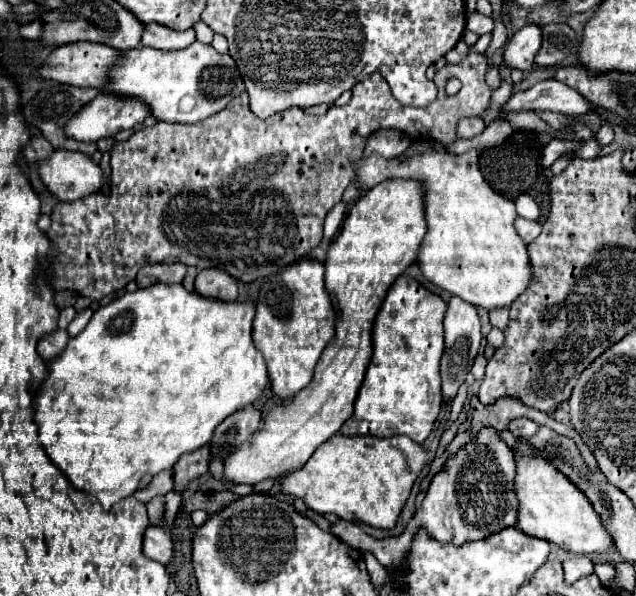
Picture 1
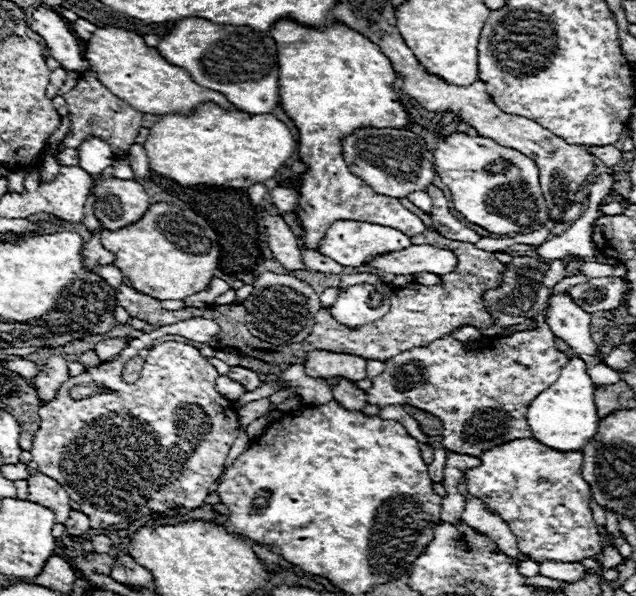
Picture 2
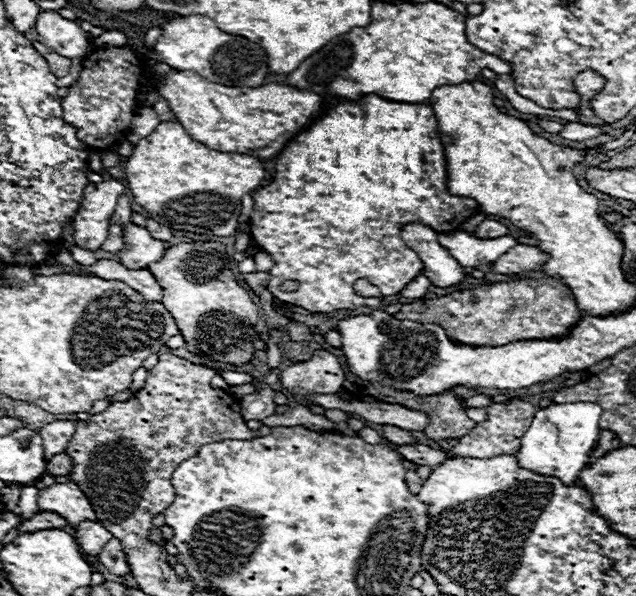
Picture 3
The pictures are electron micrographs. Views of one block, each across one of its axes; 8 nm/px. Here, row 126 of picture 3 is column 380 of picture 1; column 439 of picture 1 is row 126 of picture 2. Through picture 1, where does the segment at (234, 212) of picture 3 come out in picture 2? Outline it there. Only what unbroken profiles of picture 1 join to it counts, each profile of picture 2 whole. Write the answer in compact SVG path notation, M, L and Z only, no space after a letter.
M204 104L192 116L166 114L150 128L148 140L144 142L150 168L164 178L188 188L196 186L220 186L220 188L250 188L252 184L264 182L296 152L298 142L290 134L288 126L276 120L272 114L248 114L248 112L226 112L216 104Z

